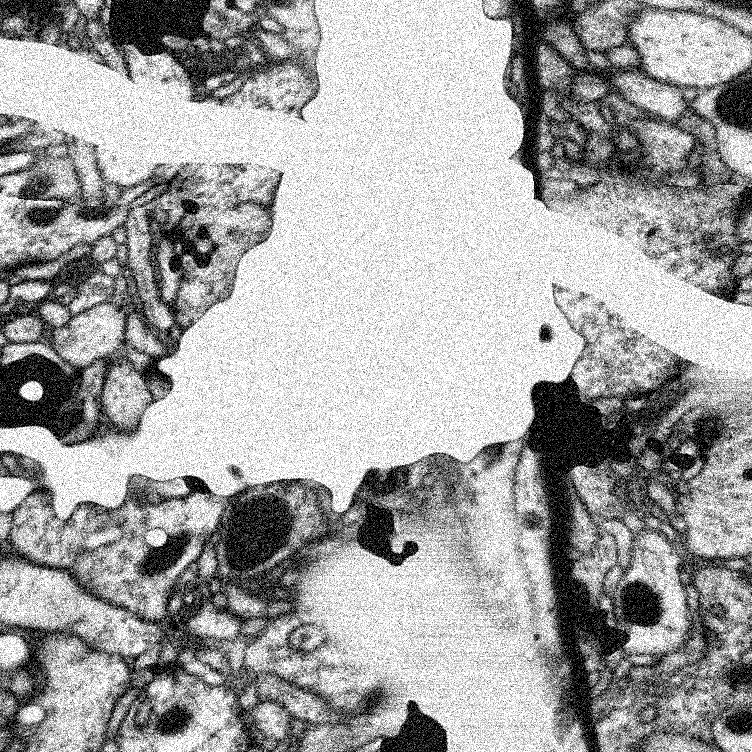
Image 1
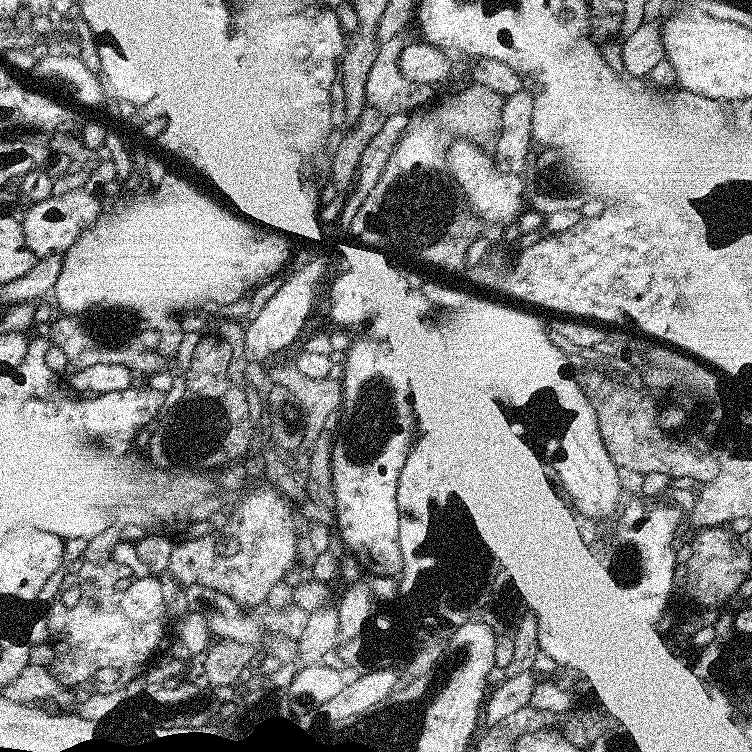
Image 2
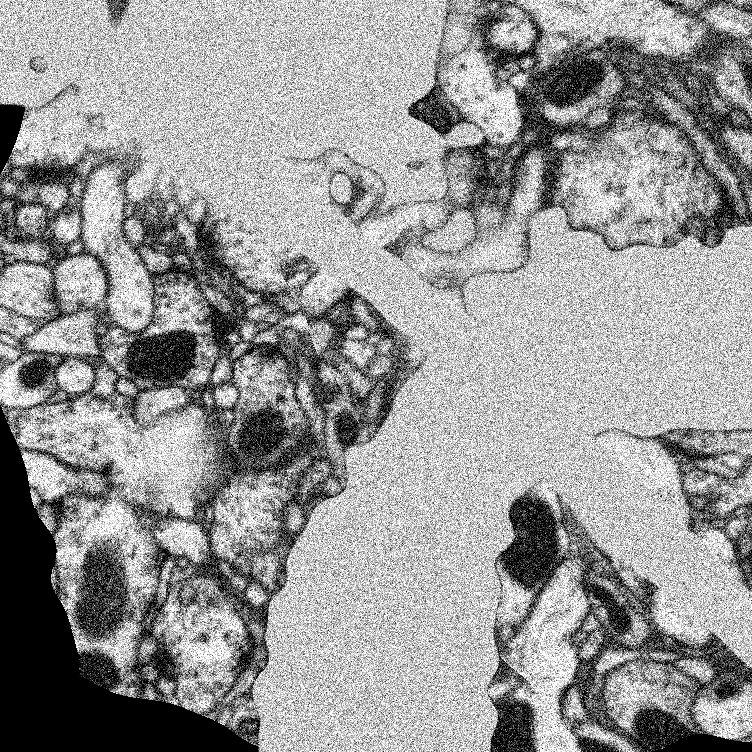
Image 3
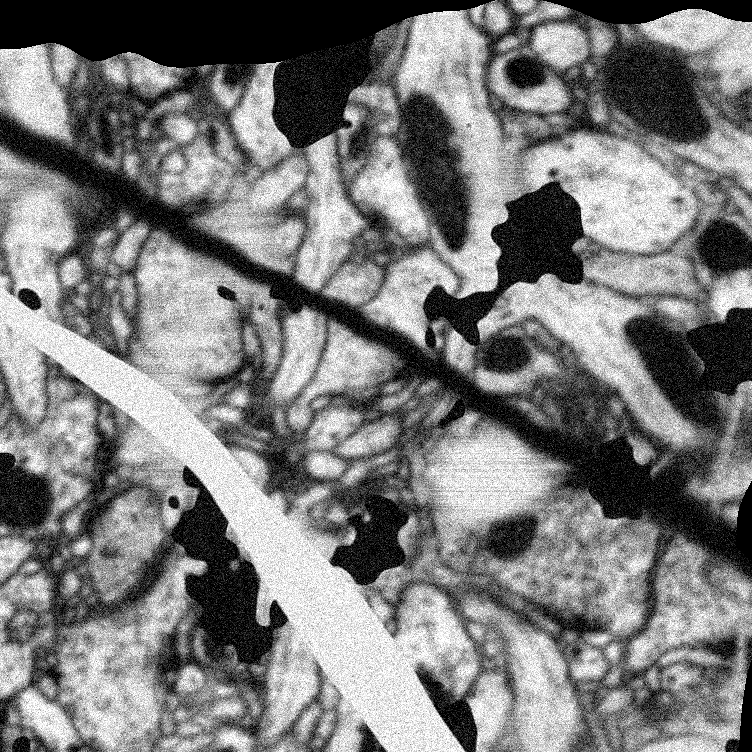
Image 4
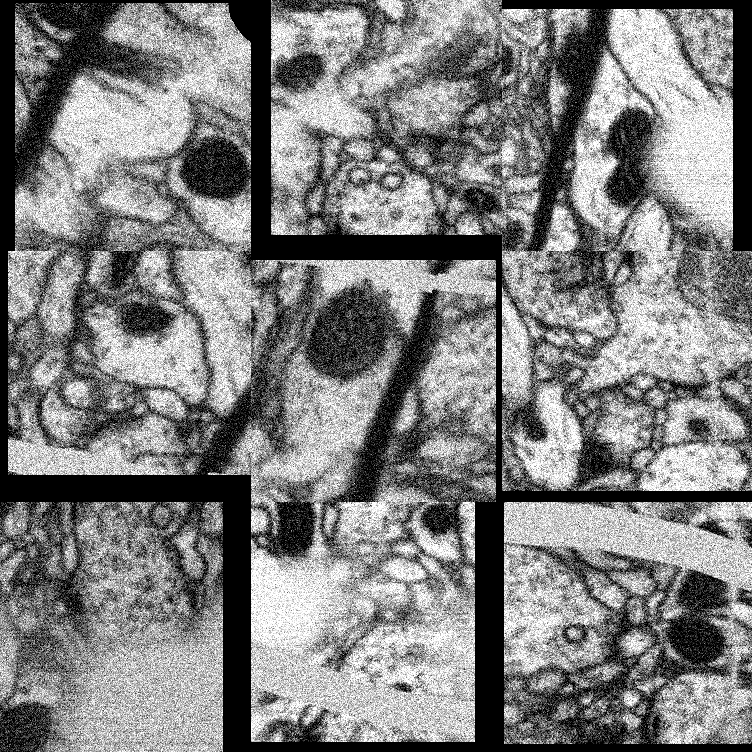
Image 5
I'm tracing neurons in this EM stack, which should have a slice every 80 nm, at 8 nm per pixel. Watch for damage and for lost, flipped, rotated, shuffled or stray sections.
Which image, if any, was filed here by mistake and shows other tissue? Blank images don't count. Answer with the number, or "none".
none

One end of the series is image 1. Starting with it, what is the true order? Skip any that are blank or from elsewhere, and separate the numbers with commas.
1, 2, 5, 3, 4

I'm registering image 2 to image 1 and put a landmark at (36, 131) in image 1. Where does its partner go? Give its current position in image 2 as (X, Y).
(42, 34)

